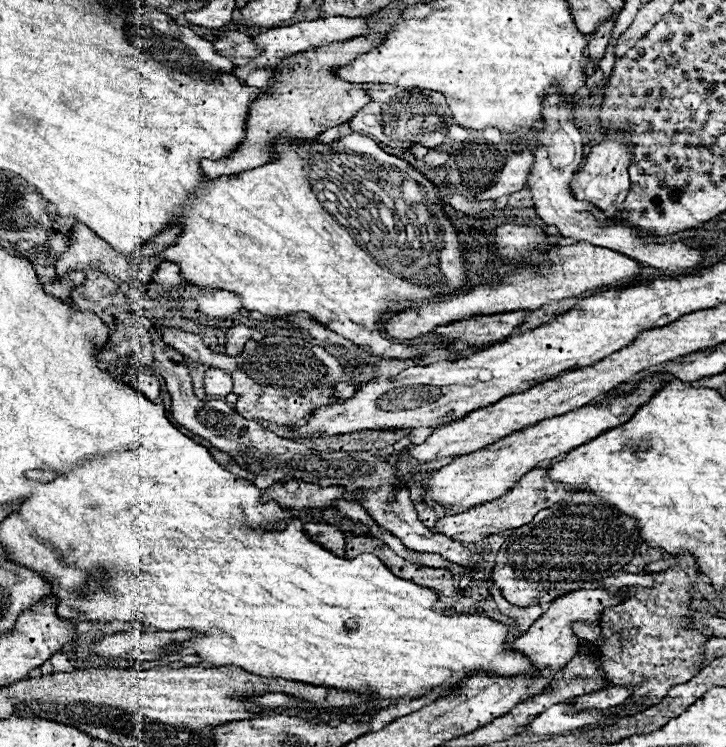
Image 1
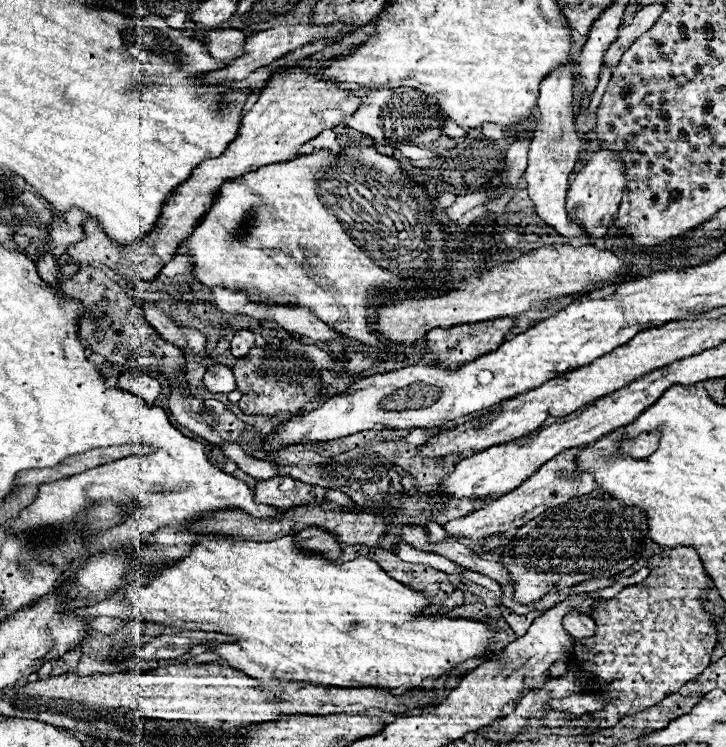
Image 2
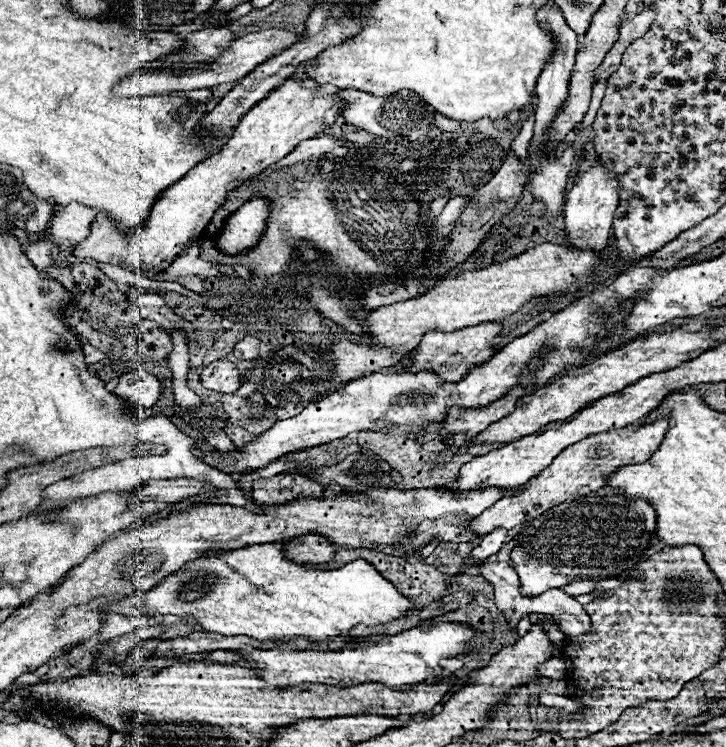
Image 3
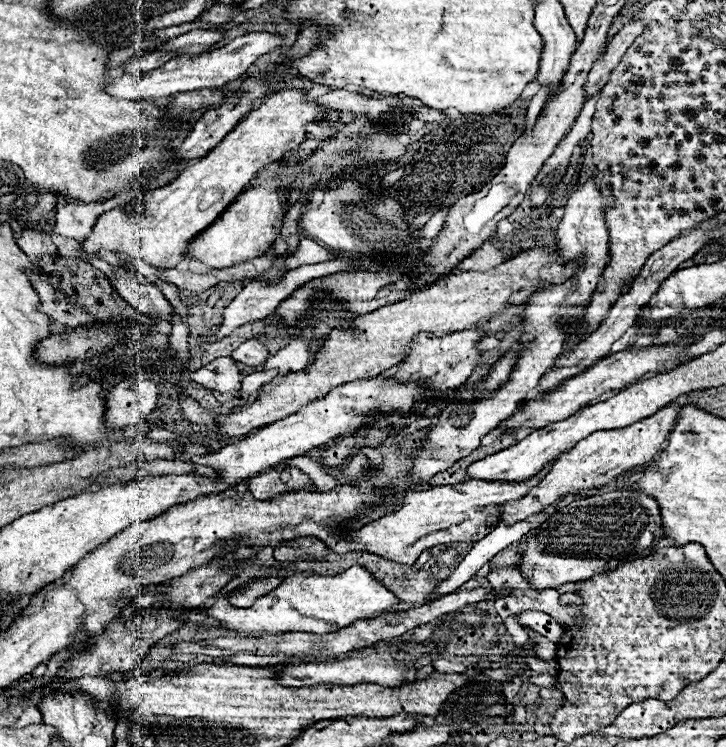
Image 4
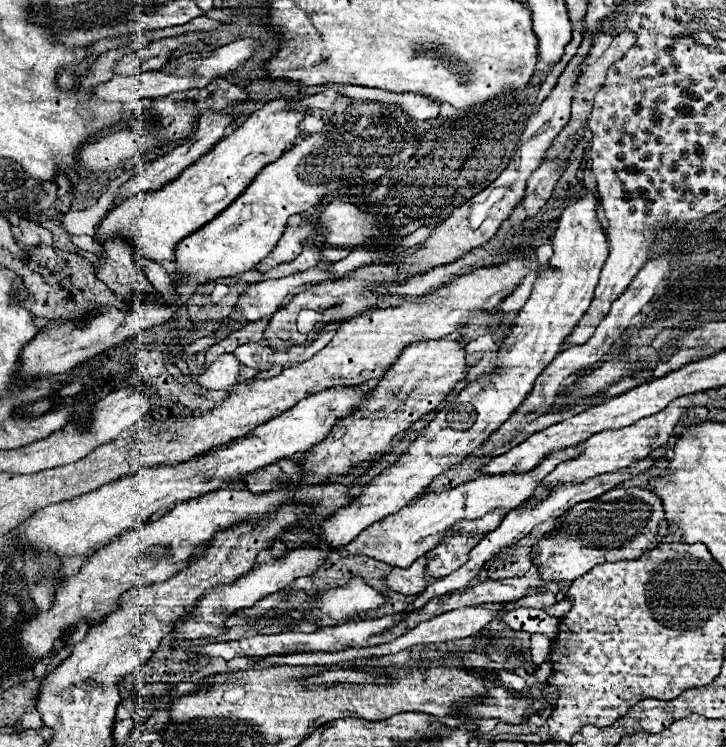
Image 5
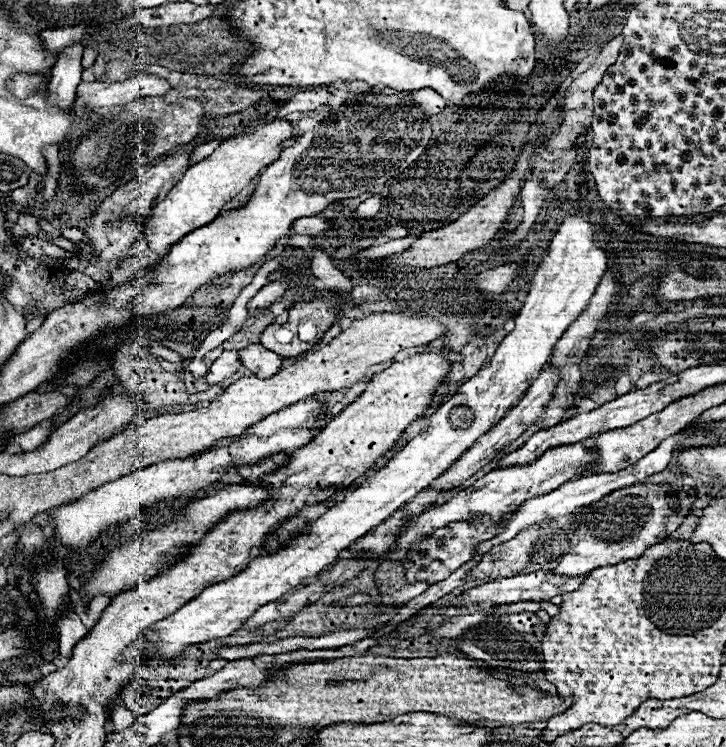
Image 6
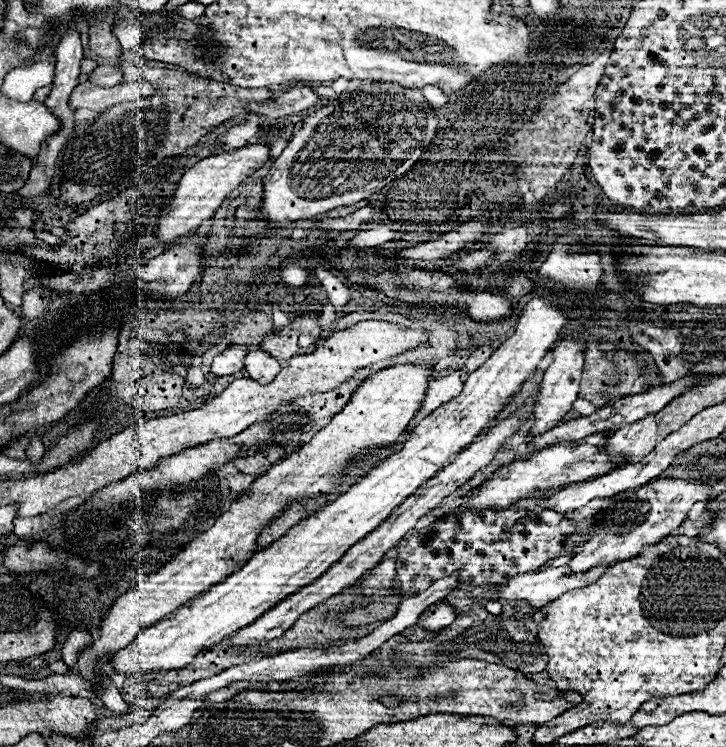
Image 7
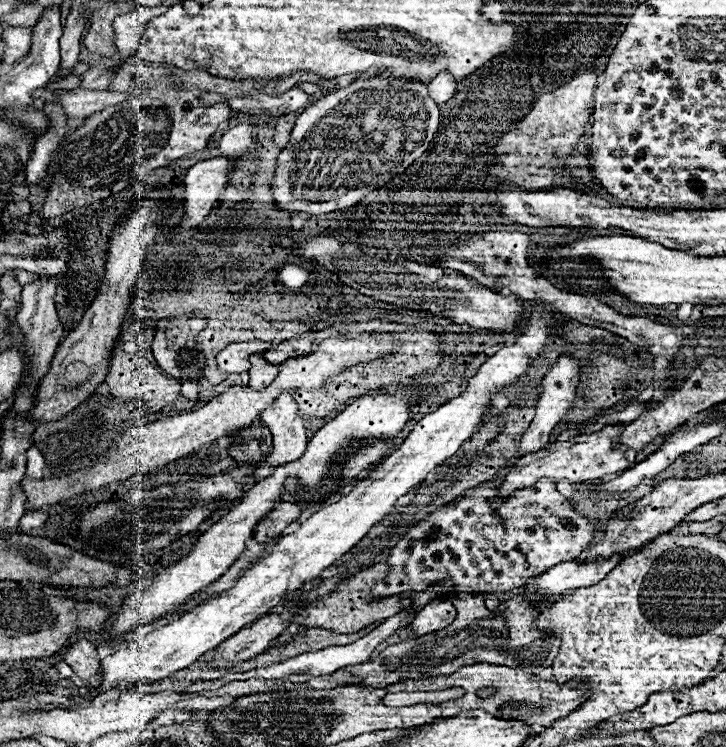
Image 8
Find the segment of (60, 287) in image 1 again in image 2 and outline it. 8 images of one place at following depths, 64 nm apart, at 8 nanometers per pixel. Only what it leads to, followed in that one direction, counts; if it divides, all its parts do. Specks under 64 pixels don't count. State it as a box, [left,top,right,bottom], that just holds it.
[36,254,60,288]

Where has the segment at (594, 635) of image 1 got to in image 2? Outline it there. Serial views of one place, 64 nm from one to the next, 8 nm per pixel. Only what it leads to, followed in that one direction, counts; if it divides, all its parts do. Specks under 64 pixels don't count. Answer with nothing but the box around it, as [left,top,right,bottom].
[563,612,596,638]

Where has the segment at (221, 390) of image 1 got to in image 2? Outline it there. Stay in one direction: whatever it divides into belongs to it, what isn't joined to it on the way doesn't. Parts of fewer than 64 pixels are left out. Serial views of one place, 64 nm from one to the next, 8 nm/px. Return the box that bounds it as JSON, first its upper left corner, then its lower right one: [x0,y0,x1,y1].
[204,364,236,394]

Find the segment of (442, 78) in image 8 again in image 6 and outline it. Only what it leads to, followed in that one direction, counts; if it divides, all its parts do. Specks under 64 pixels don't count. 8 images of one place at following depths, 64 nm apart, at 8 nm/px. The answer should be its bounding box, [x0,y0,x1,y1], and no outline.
[407,90,446,118]

